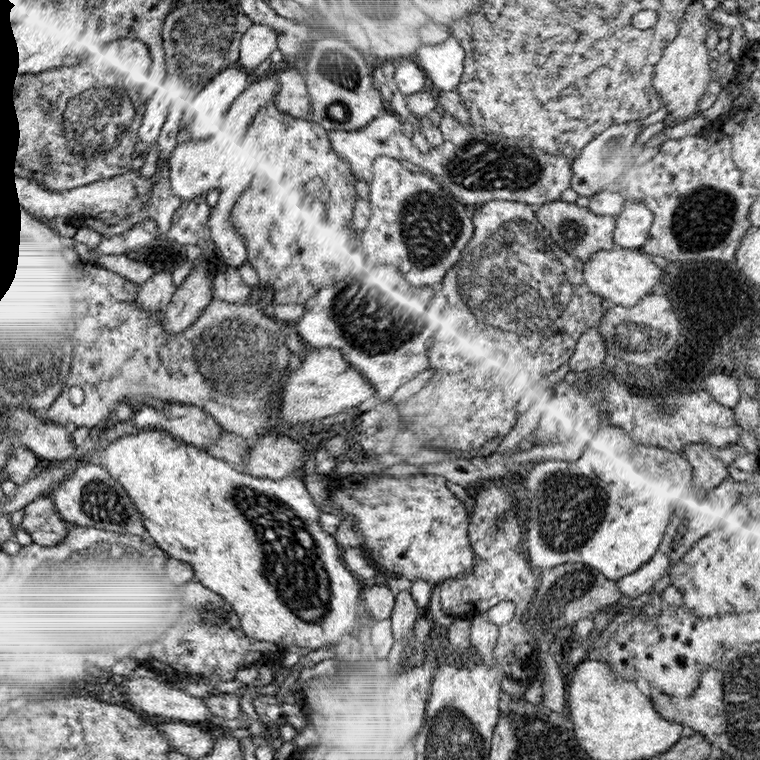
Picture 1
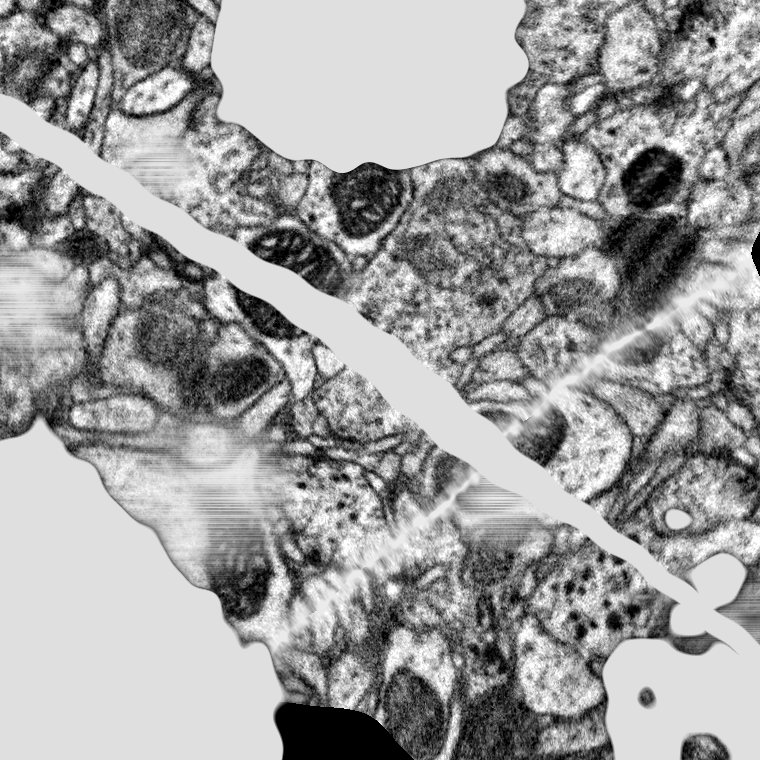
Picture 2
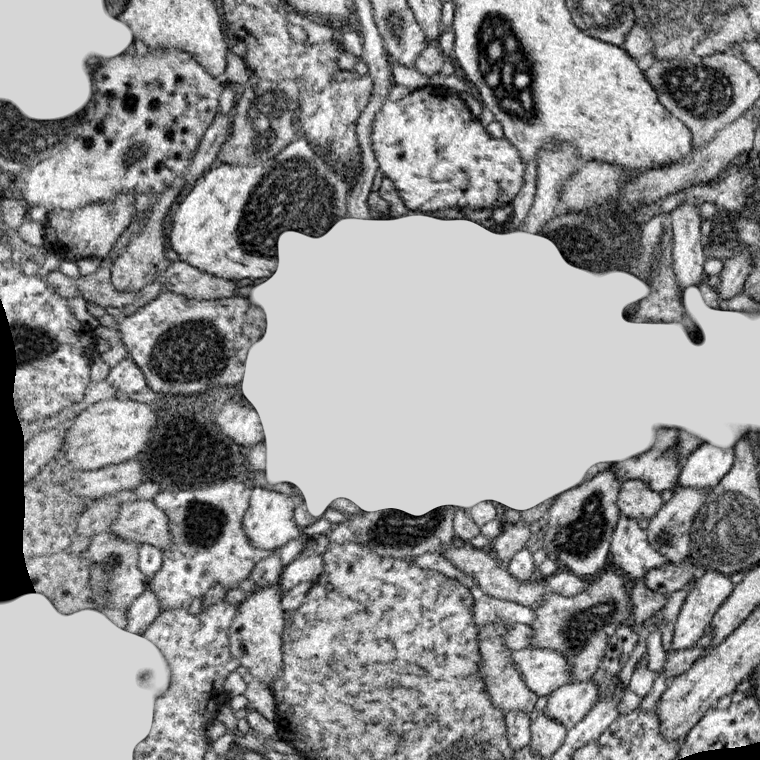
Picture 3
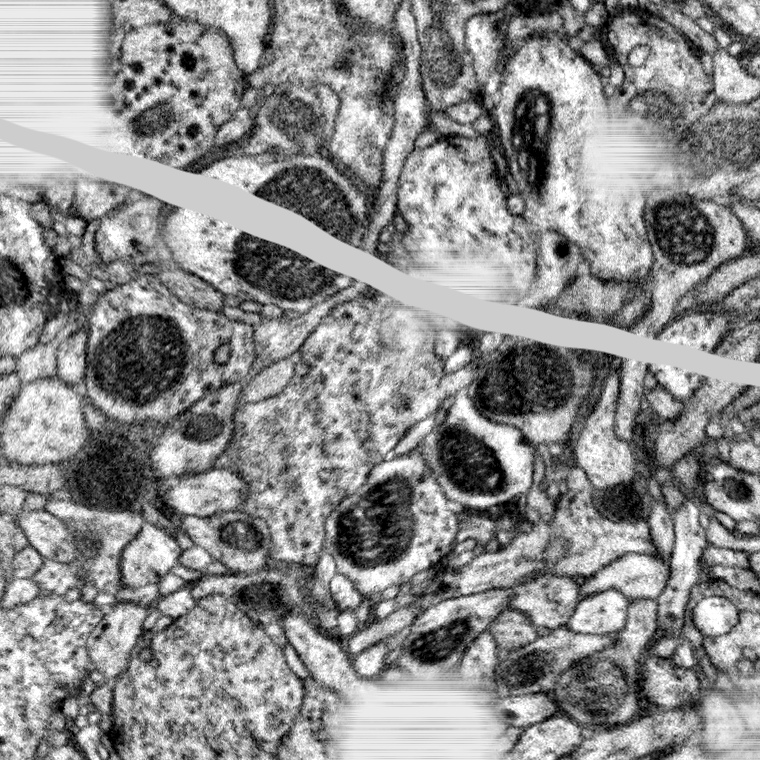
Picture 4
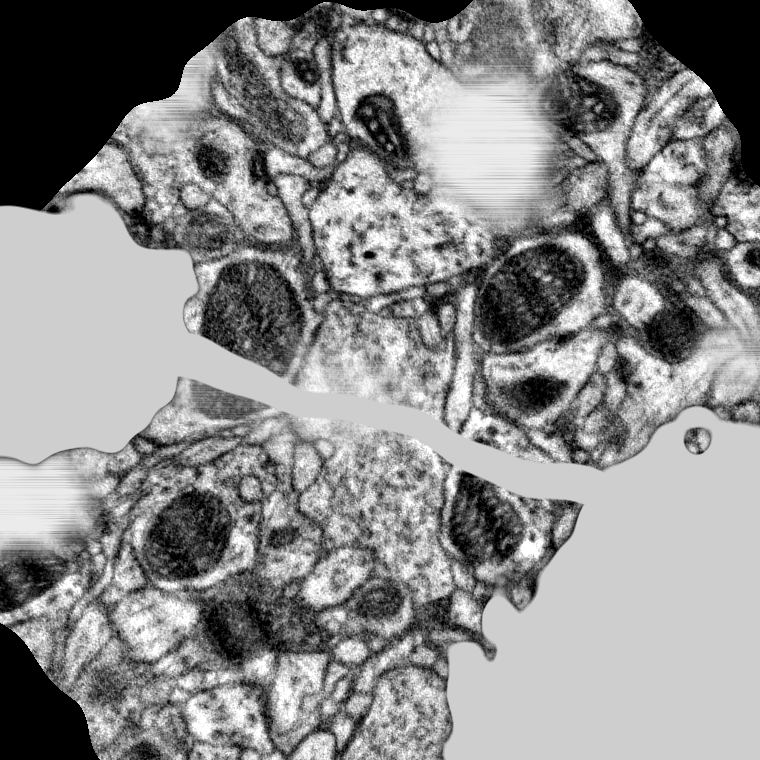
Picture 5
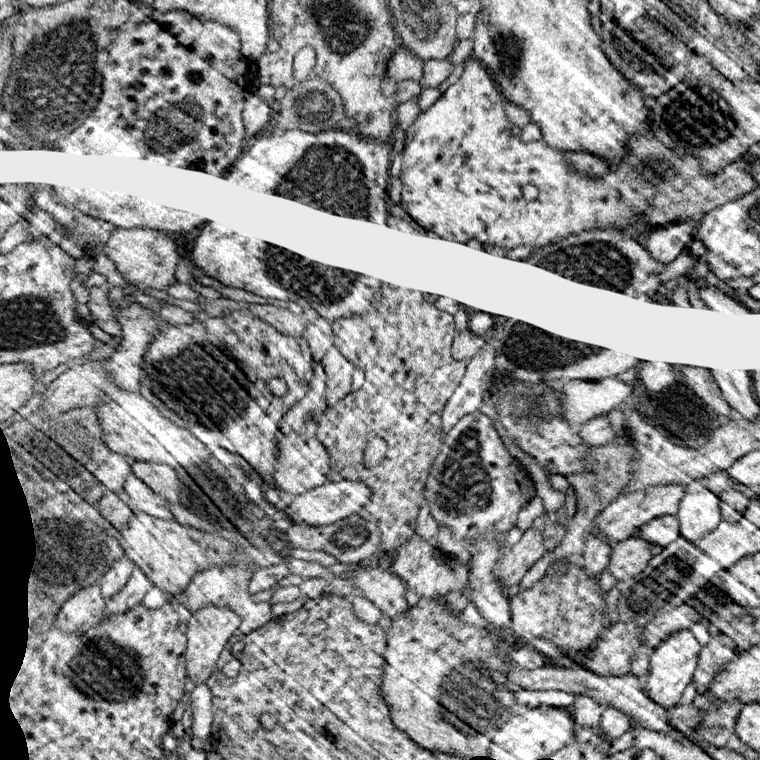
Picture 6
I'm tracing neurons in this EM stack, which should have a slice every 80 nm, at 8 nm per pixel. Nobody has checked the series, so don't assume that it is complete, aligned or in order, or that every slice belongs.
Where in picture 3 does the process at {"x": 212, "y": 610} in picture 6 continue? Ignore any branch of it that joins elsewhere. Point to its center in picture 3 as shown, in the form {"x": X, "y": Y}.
{"x": 254, "y": 638}

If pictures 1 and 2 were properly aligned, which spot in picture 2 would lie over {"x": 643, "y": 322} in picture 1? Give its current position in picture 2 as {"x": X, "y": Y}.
{"x": 598, "y": 276}

